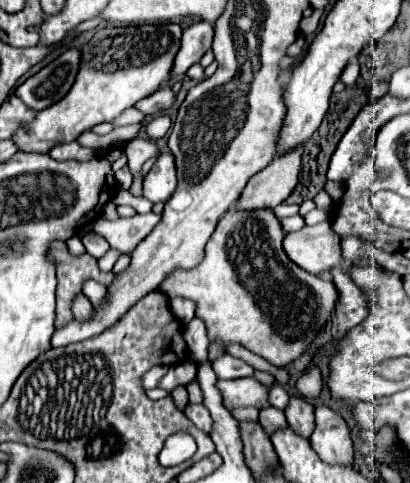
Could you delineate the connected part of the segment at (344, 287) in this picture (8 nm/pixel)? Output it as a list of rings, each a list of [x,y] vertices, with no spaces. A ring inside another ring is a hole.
[[[332,271],[332,277],[340,293],[340,301],[332,317],[332,325],[328,327],[328,331],[324,331],[320,343],[332,341],[336,337],[344,337],[356,323],[362,323],[368,317],[370,299],[358,285],[354,285],[348,271]]]

